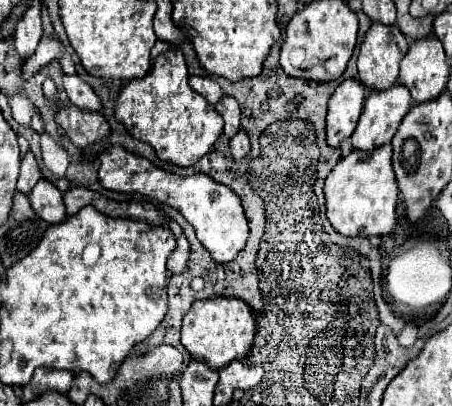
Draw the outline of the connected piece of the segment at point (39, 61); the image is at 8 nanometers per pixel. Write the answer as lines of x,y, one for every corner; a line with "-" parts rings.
42,36
42,42
38,44
38,50
34,52
34,58
30,58
30,62
26,62
22,66
22,80
32,80
34,74
46,66
50,60
60,60
62,68
66,74
76,74
74,70
74,62
70,60
70,56
66,54
64,46
56,40
56,38
48,38

